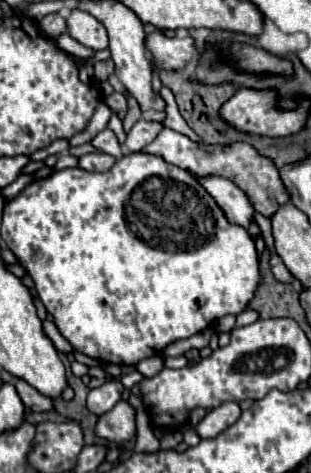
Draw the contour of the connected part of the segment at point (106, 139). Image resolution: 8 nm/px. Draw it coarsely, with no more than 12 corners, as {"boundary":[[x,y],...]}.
{"boundary":[[110,129],[92,139],[98,151],[122,157],[120,143]]}

